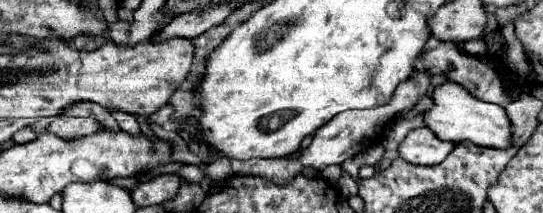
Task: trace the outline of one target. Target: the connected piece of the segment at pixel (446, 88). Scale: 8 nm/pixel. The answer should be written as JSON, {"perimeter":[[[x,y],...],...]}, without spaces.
{"perimeter":[[[442,83],[434,89],[432,93],[434,105],[422,113],[426,127],[440,139],[452,141],[452,143],[462,143],[462,141],[472,141],[482,147],[498,147],[504,149],[510,145],[510,127],[508,127],[508,117],[500,105],[480,101],[472,97],[464,87],[456,83]]]}

